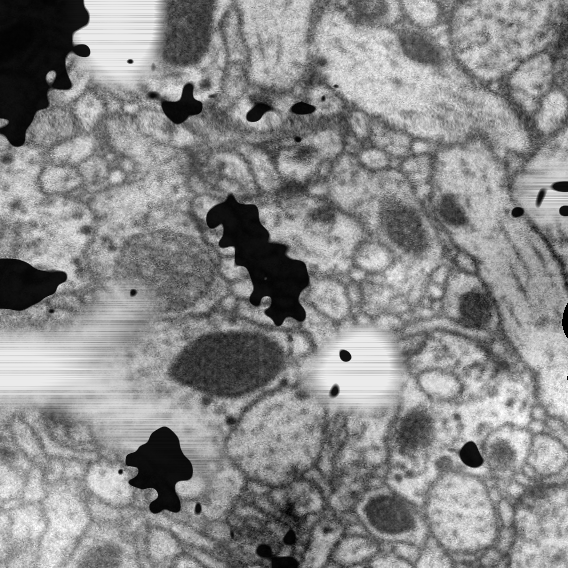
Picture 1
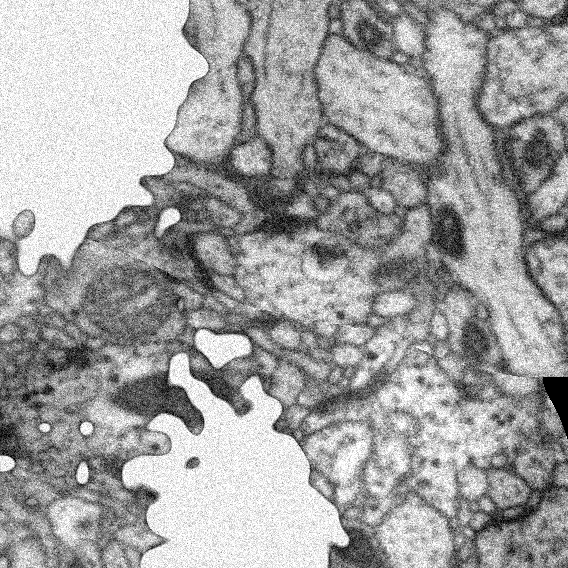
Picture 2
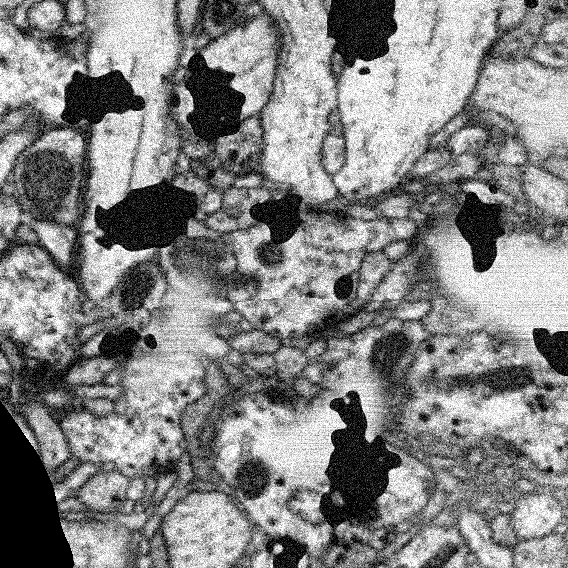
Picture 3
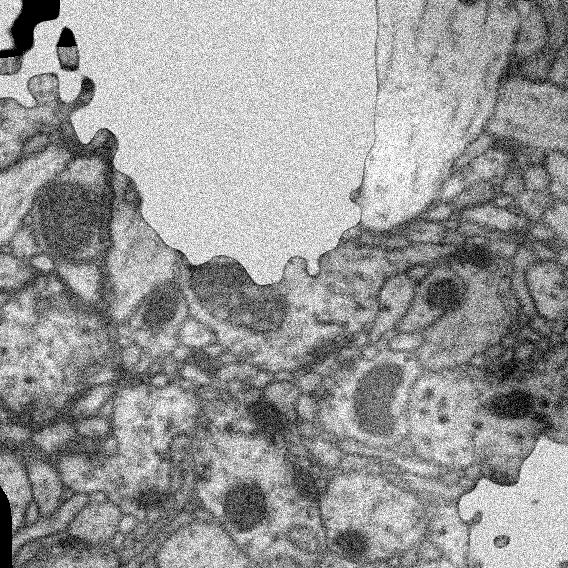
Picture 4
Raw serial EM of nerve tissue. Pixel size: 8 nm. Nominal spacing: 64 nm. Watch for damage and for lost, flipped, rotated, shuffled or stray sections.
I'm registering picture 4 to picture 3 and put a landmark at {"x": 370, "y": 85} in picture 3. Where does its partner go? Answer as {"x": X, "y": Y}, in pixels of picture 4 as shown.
{"x": 388, "y": 112}

